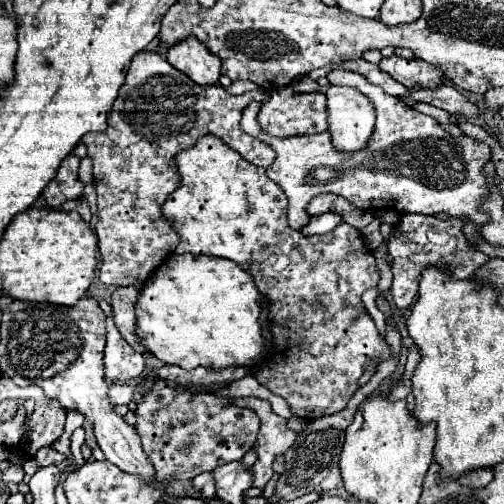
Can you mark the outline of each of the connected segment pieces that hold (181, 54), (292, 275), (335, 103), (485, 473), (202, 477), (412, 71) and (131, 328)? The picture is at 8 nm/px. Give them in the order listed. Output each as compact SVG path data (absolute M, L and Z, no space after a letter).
M188 38L166 52L166 60L198 86L212 86L220 78L220 58L208 52L196 38Z
M214 134L202 136L194 146L182 150L180 156L172 162L180 174L180 188L176 188L164 202L162 214L174 226L180 236L176 254L206 254L216 258L228 258L236 262L242 270L254 276L258 290L270 300L270 320L272 320L272 350L264 364L258 368L224 368L224 370L184 370L180 366L162 366L160 378L168 378L176 384L226 384L239 380L246 374L256 376L256 380L268 386L270 392L282 396L292 414L304 420L316 420L328 414L342 410L350 396L358 388L358 378L364 374L364 368L370 360L382 364L392 356L390 344L378 332L372 316L366 312L362 294L370 288L378 288L380 270L376 268L372 252L366 248L360 232L348 224L338 224L330 234L324 236L302 236L298 230L292 230L286 222L288 198L276 182L272 182L264 168L252 166L248 160L240 158L236 150L220 142Z
M330 86L326 98L328 98L328 130L332 134L332 146L338 152L348 152L348 154L364 150L368 146L376 122L376 110L372 102L358 90L340 88L340 86Z
M484 468L484 470L474 470L470 474L464 474L458 478L458 482L462 486L468 486L468 488L484 488L488 486L488 482L492 482L492 470L490 468Z
M204 472L204 474L198 474L196 478L192 478L192 488L200 494L200 496L204 496L204 498L212 498L212 496L216 496L214 492L214 478L212 478L212 474L210 472Z
M388 56L388 58L382 58L380 64L378 64L380 70L388 72L394 80L402 82L404 86L428 86L428 88L434 88L440 84L440 76L442 72L424 62L424 60L404 60L404 58L398 58L398 56Z
M124 286L118 288L112 296L110 296L110 304L112 304L112 312L116 318L116 326L120 330L120 334L124 336L124 340L136 350L140 352L144 358L150 358L152 354L146 352L146 348L140 344L140 340L136 338L136 302L138 302L138 288L134 286Z

